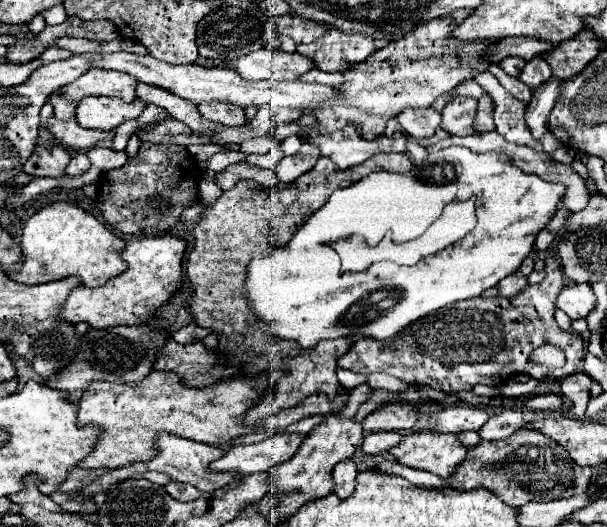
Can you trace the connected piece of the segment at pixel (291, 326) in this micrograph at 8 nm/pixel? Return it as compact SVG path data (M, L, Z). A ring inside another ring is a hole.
M454 146L450 152L452 162L460 166L458 180L468 184L476 196L476 228L456 244L420 260L414 266L370 266L364 272L338 272L338 262L328 258L328 246L324 246L324 242L316 242L316 246L304 246L304 230L298 230L286 246L270 248L266 254L254 256L246 270L246 298L260 318L270 324L274 334L278 334L282 340L298 342L306 350L328 338L388 340L408 328L412 322L452 302L480 296L486 288L496 286L502 278L518 270L522 260L530 254L536 234L544 230L546 222L556 214L564 186L546 182L536 174L522 172L518 166L512 166L504 154L474 154L460 146Z

